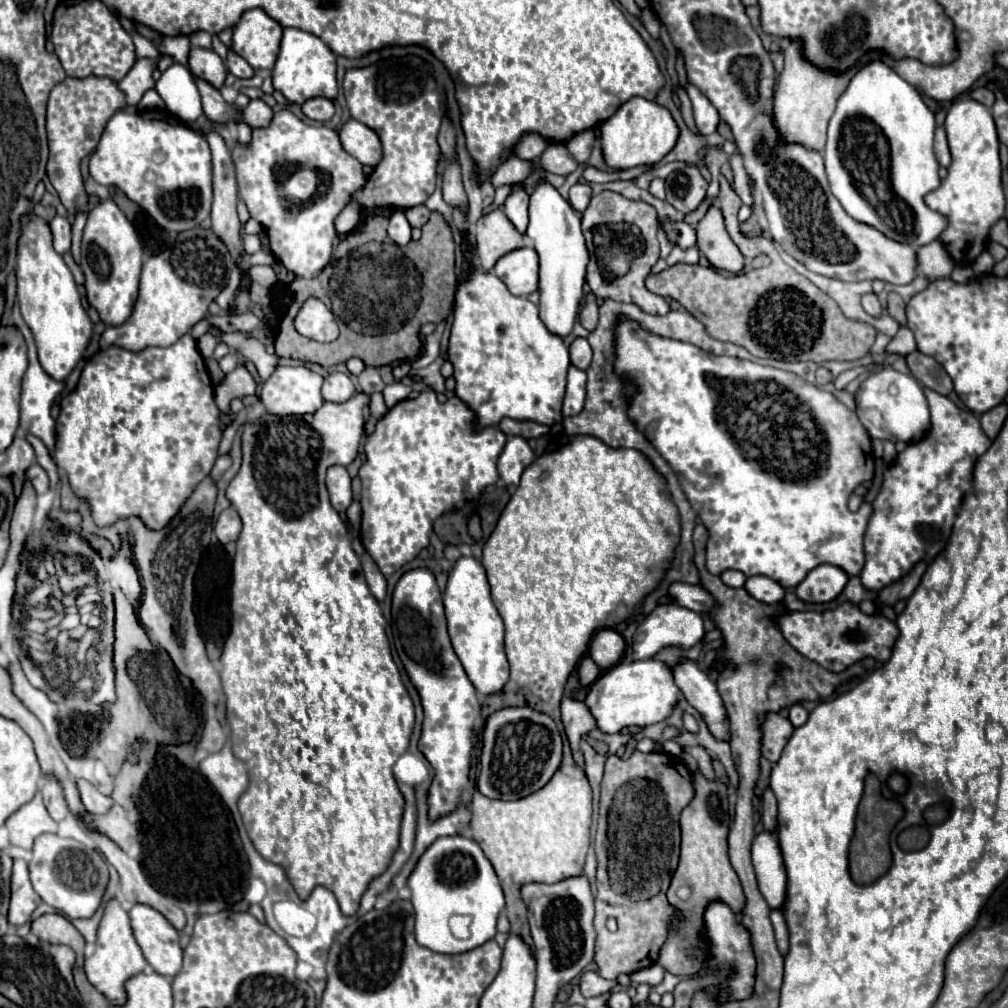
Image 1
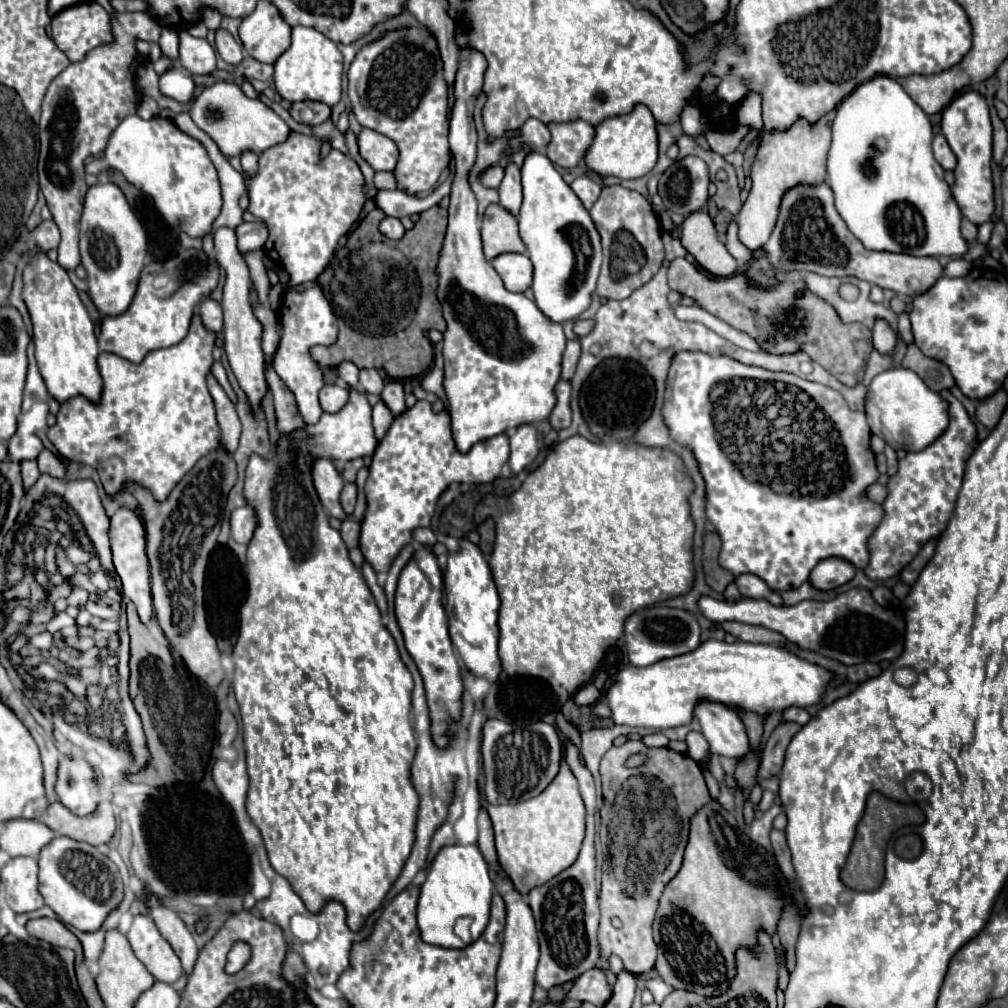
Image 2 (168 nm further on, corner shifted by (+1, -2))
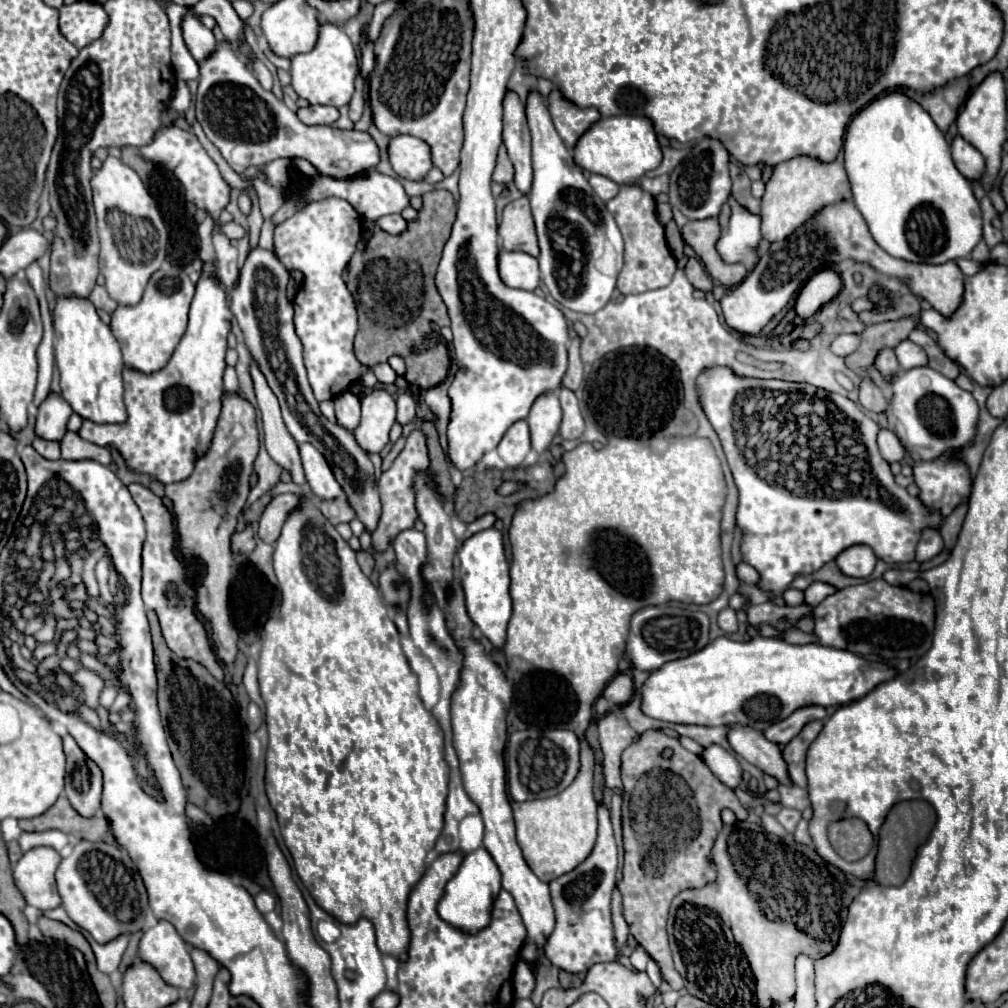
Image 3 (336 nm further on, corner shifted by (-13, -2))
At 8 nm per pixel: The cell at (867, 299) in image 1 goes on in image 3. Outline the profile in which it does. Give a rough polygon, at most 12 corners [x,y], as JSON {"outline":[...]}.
{"outline":[[910,340],[896,350],[904,370],[926,366],[926,352]]}

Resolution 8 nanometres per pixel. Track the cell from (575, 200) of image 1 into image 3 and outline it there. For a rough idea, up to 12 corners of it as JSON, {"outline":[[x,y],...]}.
{"outline":[[590,176],[590,186],[602,200],[614,198],[620,190],[614,180]]}

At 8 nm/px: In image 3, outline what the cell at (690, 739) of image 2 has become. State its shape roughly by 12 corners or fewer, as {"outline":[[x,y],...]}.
{"outline":[[710,746],[702,754],[712,774],[738,788],[742,768],[734,752]]}

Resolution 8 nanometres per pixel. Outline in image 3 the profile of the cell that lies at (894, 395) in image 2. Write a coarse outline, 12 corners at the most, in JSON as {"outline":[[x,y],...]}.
{"outline":[[924,366],[890,384],[902,446],[938,460],[974,442],[978,402]]}

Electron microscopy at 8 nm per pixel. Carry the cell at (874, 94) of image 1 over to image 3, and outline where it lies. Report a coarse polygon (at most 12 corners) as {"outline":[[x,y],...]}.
{"outline":[[886,92],[844,160],[876,244],[944,264],[982,210],[930,114]]}

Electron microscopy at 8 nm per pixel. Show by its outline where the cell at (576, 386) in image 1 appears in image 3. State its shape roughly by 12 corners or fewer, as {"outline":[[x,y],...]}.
{"outline":[[568,388],[558,390],[564,418],[560,436],[576,440],[584,432],[578,400]]}

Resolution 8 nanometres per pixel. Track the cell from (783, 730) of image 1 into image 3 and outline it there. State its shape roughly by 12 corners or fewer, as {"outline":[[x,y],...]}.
{"outline":[[822,720],[802,728],[782,750],[792,782],[806,790],[806,752]]}

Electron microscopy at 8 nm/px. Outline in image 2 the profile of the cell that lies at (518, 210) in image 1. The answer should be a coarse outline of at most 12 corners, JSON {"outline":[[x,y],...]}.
{"outline":[[514,164],[498,192],[500,206],[518,216],[522,206],[520,170]]}

